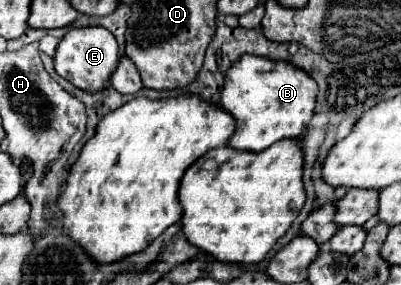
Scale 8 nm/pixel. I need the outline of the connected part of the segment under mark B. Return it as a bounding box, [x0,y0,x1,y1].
[216,55,316,153]

